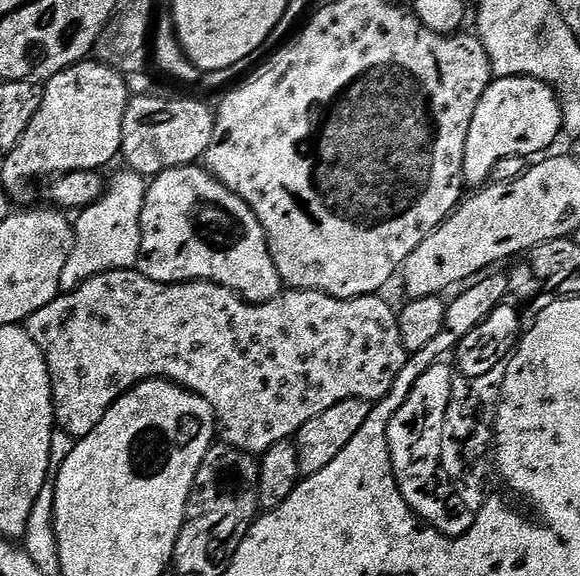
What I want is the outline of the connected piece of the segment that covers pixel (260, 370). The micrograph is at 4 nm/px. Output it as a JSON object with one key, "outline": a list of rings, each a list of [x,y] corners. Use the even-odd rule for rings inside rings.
{"outline":[[[126,269],[123,271],[108,271],[102,275],[96,275],[85,280],[81,286],[73,291],[66,291],[58,294],[43,309],[36,311],[27,321],[27,330],[34,339],[35,345],[43,353],[47,361],[47,369],[51,377],[51,389],[53,390],[53,418],[60,430],[73,436],[74,440],[83,438],[111,409],[111,405],[120,395],[130,391],[135,385],[139,385],[144,379],[168,379],[171,383],[178,383],[189,391],[194,391],[199,397],[203,397],[211,405],[216,426],[219,428],[219,435],[230,447],[238,447],[244,451],[250,451],[252,455],[260,457],[264,451],[271,449],[284,439],[292,440],[297,430],[311,417],[319,417],[331,405],[339,405],[339,401],[348,399],[367,399],[376,401],[387,397],[391,385],[395,385],[395,377],[405,367],[407,352],[403,345],[403,337],[399,333],[398,312],[387,300],[381,299],[380,294],[364,295],[354,299],[336,299],[322,291],[298,291],[296,289],[282,290],[281,294],[275,296],[266,303],[248,303],[241,296],[231,289],[227,289],[218,283],[203,283],[194,281],[192,283],[156,283],[141,274],[137,269]]]}

